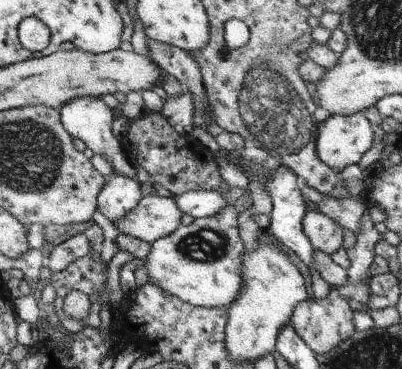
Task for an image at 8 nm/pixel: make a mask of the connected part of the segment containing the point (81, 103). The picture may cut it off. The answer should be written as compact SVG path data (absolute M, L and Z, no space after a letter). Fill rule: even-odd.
M78 97L78 99L72 99L72 101L68 101L68 103L59 107L58 113L62 127L72 138L80 139L85 147L88 147L93 153L106 158L111 164L112 173L128 177L128 179L136 177L136 170L132 161L121 147L119 140L112 135L110 127L115 119L114 111L108 108L99 97Z

